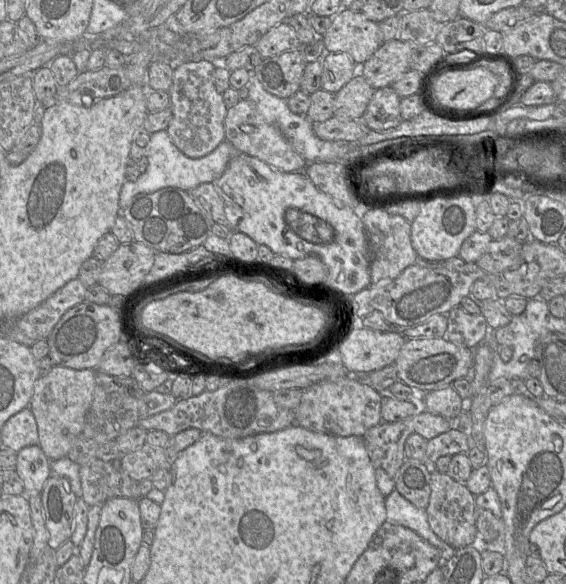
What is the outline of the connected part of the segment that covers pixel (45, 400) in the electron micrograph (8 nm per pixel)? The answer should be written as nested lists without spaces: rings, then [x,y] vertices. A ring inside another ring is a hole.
[[[54,365],[35,383],[29,409],[37,427],[39,446],[50,461],[67,457],[73,443],[84,428],[86,415],[91,407],[95,389],[93,369],[71,369]]]

